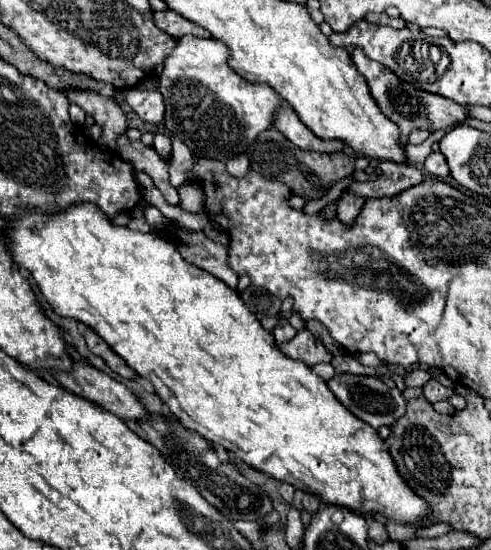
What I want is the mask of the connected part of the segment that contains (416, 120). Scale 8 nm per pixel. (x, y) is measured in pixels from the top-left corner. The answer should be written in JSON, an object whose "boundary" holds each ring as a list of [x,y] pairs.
{"boundary":[[[355,48],[351,52],[351,58],[357,66],[357,70],[365,76],[367,80],[367,86],[369,86],[369,92],[371,96],[375,98],[377,106],[381,108],[381,112],[399,126],[401,130],[401,138],[399,142],[407,142],[409,134],[413,130],[429,130],[429,132],[435,132],[435,130],[447,130],[447,128],[453,128],[461,122],[465,122],[469,118],[469,106],[467,104],[457,104],[449,98],[443,98],[439,94],[429,94],[429,92],[423,92],[423,90],[417,90],[413,84],[409,82],[401,82],[395,74],[387,72],[381,64],[369,60],[365,54],[359,52],[359,48]]]}

